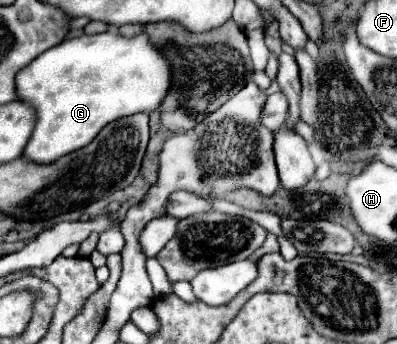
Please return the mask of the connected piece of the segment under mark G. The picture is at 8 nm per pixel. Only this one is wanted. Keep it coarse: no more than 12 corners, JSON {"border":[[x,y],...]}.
{"border":[[148,36],[68,38],[16,74],[34,164],[156,110],[168,64]]}

